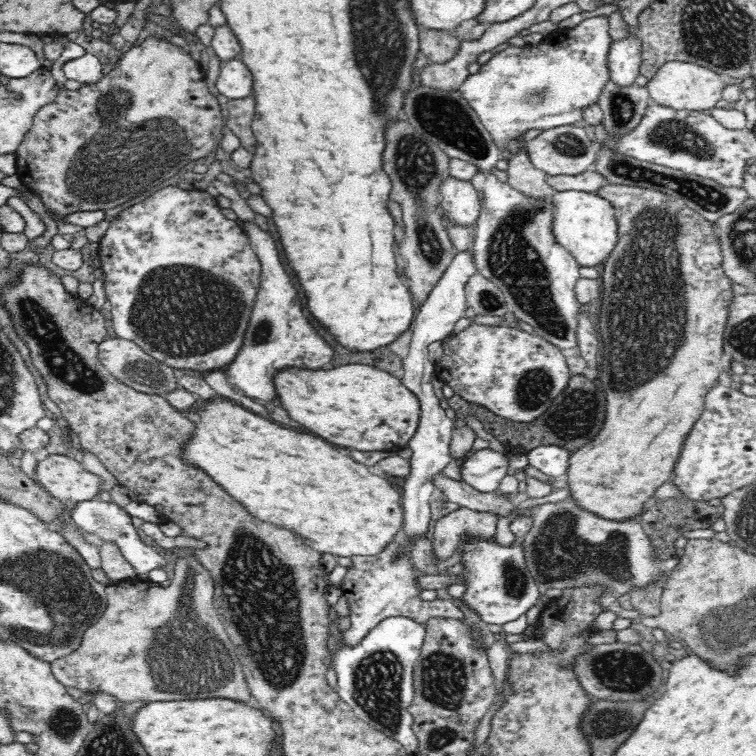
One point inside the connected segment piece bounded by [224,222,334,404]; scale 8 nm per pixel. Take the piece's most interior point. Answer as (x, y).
(279, 335)

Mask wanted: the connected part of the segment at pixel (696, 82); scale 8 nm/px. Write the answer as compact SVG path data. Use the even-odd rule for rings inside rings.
M672 61L662 64L656 74L648 80L646 85L651 95L652 103L672 107L676 110L706 111L716 107L722 97L721 94L730 82L716 71L691 62Z

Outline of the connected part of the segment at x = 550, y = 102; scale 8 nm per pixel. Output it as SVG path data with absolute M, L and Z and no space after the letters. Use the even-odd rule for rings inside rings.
M607 16L588 18L576 27L548 33L539 44L524 47L512 45L498 52L486 64L480 66L476 74L469 74L465 78L459 89L460 95L478 113L481 123L492 135L494 143L502 149L503 158L508 160L511 155L507 150L510 139L534 128L544 130L574 125L581 121L584 109L597 102L606 82L611 79L608 51L612 41Z

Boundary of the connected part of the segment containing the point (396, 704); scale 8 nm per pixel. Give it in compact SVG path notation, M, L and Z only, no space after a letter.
M402 616L384 618L368 634L353 647L339 644L339 649L331 657L331 666L337 674L337 693L344 703L348 704L356 716L372 728L395 738L404 745L407 754L415 754L418 750L418 739L412 731L414 717L409 712L414 700L414 668L419 660L426 629L411 618Z

